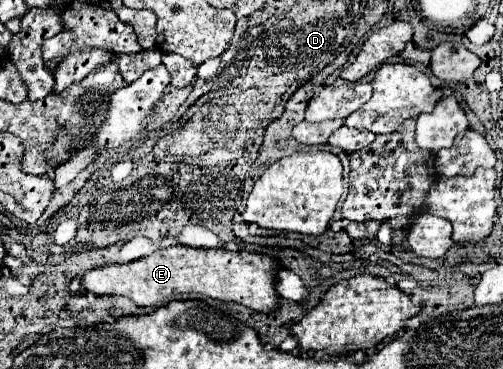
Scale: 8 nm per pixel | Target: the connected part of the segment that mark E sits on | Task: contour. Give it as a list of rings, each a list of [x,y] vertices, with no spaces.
[[[170,246],[152,252],[128,264],[110,264],[88,270],[80,278],[84,292],[96,296],[126,296],[138,306],[158,306],[168,302],[174,294],[202,294],[220,302],[238,302],[256,312],[270,312],[278,306],[278,292],[274,290],[274,268],[278,264],[264,254],[232,252],[226,248],[206,250],[192,246]]]

